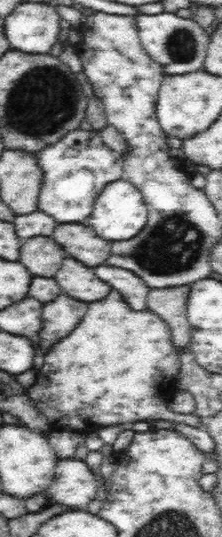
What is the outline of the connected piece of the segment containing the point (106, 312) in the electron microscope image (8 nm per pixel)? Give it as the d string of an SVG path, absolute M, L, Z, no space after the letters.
M111 290L107 298L89 304L79 326L49 350L45 364L39 370L39 378L26 390L27 396L50 424L77 431L81 430L81 422L93 426L136 423L147 419L169 420L174 424L183 422L185 416L171 414L167 402L169 386L181 368L180 353L172 345L171 334L171 329L167 330L167 322L157 314L151 314L151 310L131 310L127 302Z

